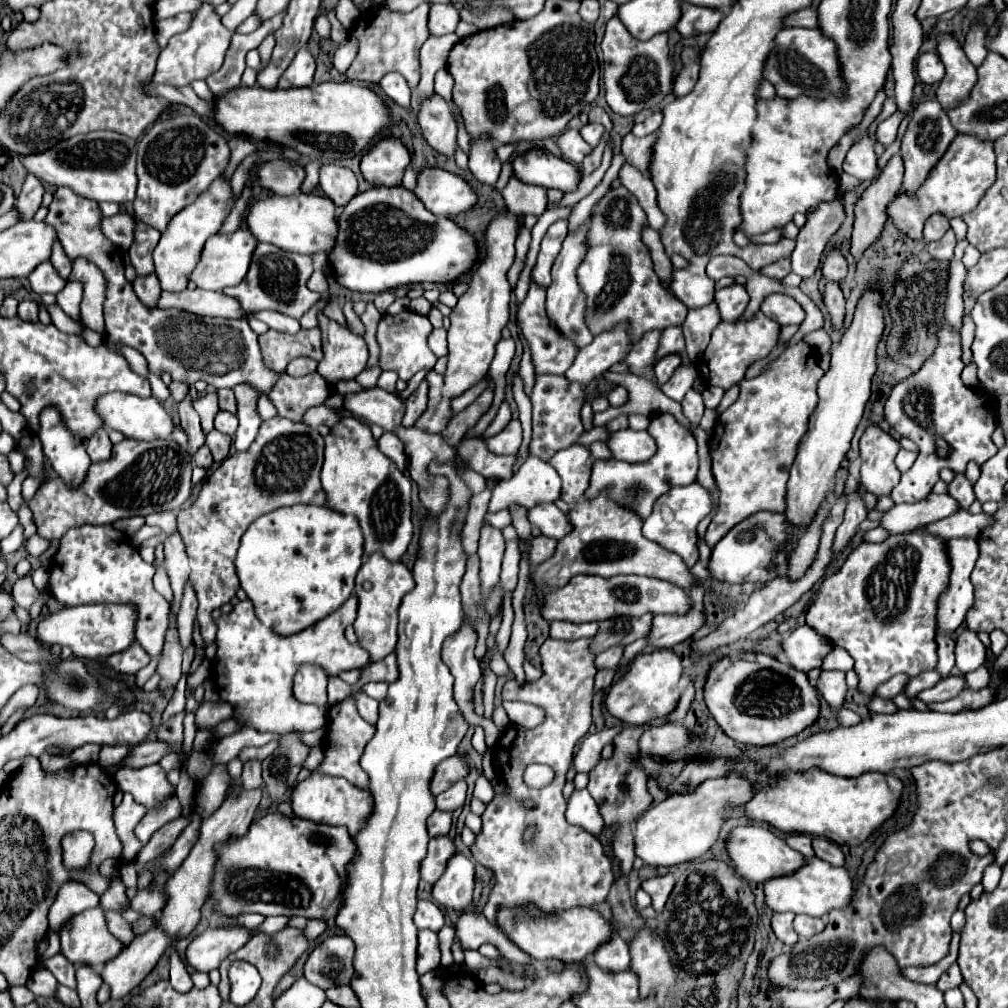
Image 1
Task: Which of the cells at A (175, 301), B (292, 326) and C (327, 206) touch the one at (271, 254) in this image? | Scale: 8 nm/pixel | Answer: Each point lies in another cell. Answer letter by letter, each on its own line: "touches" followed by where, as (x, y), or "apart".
A: touches (237, 302)
B: touches (277, 312)
C: touches (285, 250)

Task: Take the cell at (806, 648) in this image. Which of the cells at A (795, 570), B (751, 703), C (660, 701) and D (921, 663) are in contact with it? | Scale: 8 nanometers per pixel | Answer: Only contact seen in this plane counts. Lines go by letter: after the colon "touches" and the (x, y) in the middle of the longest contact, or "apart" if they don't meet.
A: apart
B: touches (797, 669)
C: apart
D: touches (817, 633)

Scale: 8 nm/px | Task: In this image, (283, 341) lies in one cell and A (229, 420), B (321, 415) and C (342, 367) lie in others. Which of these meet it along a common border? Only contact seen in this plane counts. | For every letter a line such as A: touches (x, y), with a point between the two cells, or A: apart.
A: apart
B: apart
C: touches (321, 342)

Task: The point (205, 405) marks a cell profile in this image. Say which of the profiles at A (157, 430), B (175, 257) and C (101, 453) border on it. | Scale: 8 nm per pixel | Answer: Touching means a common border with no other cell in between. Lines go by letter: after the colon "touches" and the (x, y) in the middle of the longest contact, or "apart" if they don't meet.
A: apart
B: apart
C: apart

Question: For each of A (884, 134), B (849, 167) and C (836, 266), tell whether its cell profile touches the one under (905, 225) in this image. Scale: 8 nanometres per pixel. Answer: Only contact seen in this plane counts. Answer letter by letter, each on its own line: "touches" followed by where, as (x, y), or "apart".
A: apart
B: apart
C: apart

